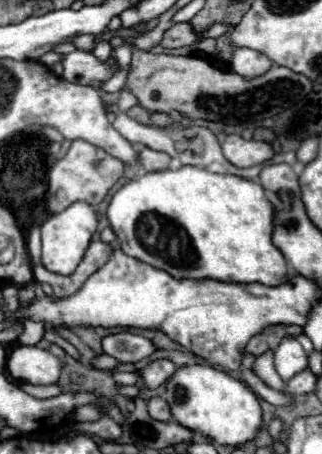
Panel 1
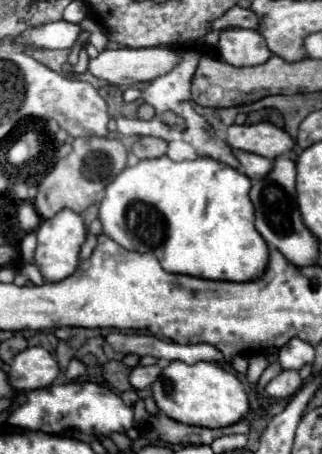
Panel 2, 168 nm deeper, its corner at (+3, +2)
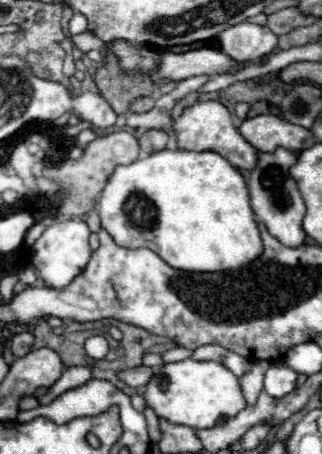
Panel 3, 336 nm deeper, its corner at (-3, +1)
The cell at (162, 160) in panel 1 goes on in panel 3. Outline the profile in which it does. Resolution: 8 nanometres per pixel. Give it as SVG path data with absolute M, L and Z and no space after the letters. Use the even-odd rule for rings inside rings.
M148 130L140 136L140 148L144 152L158 152L158 150L164 150L166 144L168 144L168 134L164 130Z

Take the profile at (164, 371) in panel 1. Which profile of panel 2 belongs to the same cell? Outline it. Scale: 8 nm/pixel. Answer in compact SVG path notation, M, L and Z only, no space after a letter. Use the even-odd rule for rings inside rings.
M148 365L148 367L134 367L130 373L130 385L134 389L148 389L158 375L162 373L162 369L158 365Z

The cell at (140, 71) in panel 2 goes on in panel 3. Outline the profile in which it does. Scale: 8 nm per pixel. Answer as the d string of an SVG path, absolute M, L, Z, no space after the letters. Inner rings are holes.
M202 46L182 54L164 52L156 76L168 78L168 80L184 80L184 78L202 76L202 74L216 76L226 72L236 72L236 62L230 60L230 56L226 56L220 50Z

